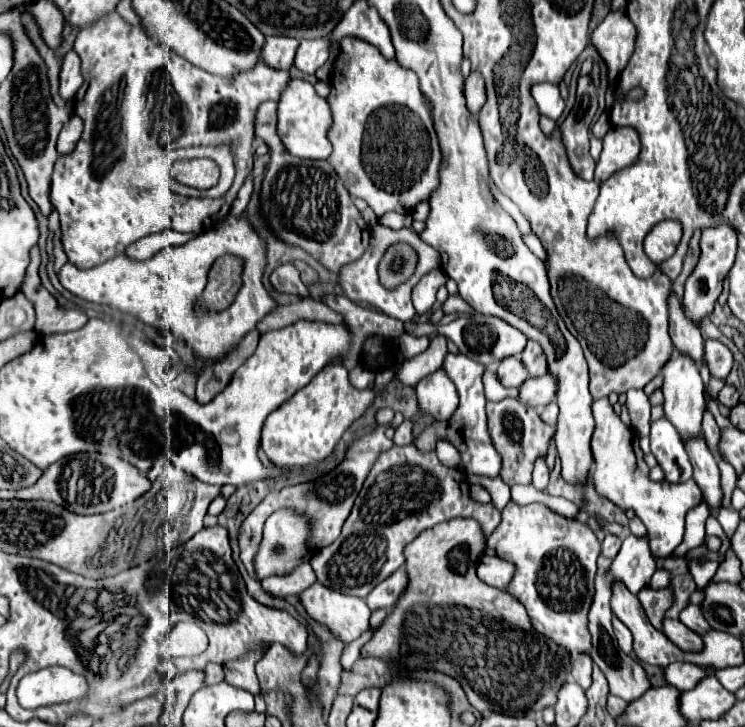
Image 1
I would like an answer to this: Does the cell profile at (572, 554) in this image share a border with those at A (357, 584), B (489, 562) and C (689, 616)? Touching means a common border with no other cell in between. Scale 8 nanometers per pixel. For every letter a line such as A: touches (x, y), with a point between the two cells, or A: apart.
A: touches (497, 524)
B: touches (508, 562)
C: apart

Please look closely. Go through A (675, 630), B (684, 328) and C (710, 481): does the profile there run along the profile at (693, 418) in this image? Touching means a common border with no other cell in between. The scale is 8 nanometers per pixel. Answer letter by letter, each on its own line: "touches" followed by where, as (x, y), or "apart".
A: apart
B: touches (686, 354)
C: touches (693, 437)

